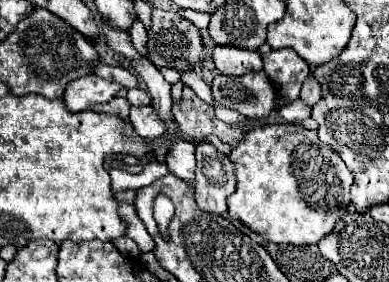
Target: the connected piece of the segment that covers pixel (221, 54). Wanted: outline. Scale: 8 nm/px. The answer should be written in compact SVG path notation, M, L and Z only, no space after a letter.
M217 46L213 50L215 66L225 76L243 76L251 70L259 72L263 68L263 60L259 52L239 50L233 46Z

